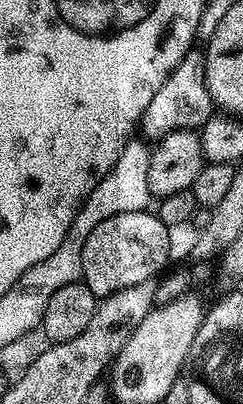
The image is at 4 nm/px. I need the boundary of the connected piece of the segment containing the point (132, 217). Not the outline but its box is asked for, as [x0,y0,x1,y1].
[81,210,172,297]

